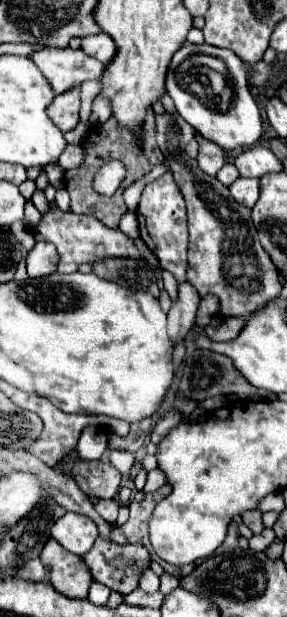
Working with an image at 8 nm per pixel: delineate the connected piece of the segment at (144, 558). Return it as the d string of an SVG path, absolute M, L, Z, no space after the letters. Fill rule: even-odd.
M96 538L84 562L96 582L120 594L130 594L138 588L140 574L150 566L150 554L140 544L116 546L104 538Z

